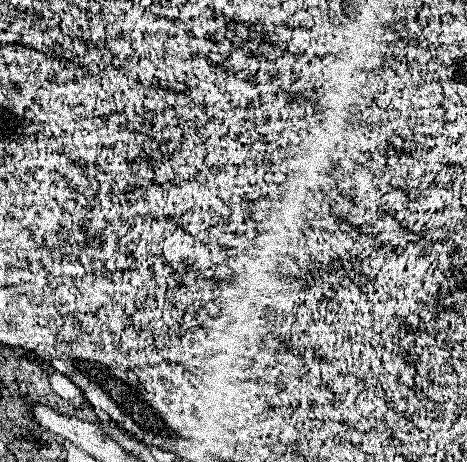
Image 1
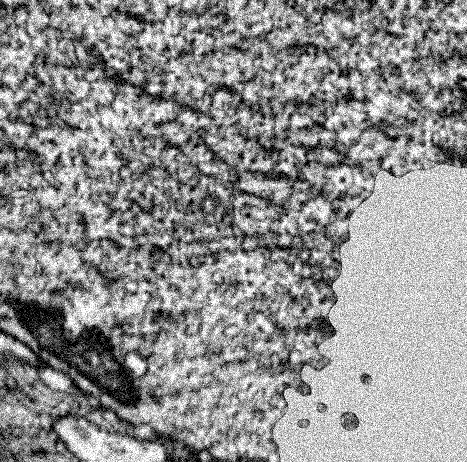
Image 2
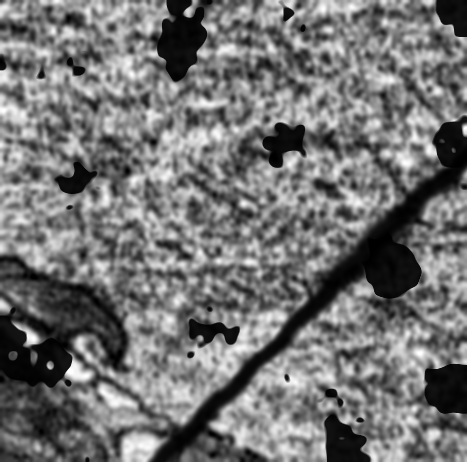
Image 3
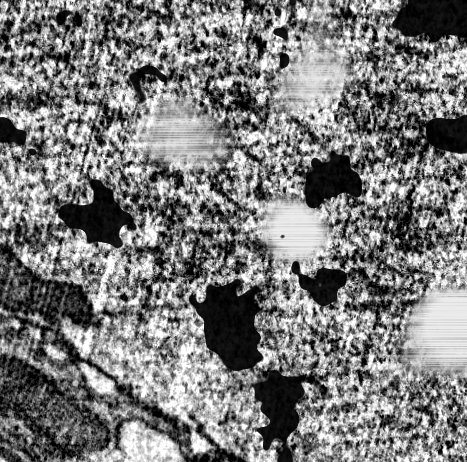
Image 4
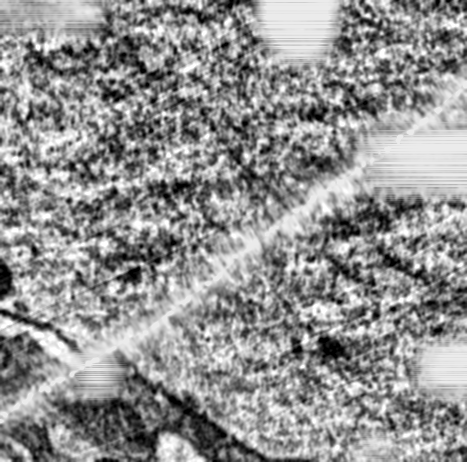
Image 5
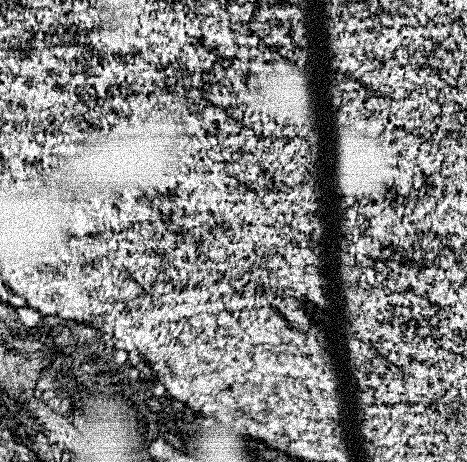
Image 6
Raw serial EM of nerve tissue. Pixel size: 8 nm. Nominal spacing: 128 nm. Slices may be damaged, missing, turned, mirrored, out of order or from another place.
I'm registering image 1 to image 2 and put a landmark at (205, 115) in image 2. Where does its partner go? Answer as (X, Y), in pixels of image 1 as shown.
(200, 113)

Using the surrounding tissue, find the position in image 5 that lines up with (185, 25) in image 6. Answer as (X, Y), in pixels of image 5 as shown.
(158, 41)

